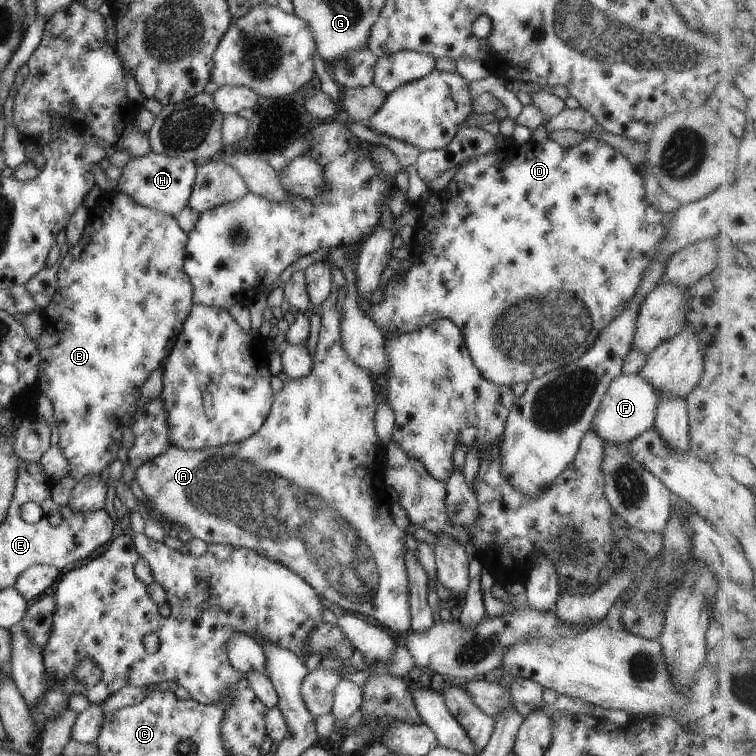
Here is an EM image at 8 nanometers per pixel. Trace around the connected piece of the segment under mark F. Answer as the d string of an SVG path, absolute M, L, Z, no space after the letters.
M622 373L614 378L602 397L591 428L604 442L629 443L633 438L653 427L658 405L658 393L649 381L636 373Z

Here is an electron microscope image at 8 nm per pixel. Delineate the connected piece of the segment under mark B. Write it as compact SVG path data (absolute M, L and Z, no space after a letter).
M105 191L98 203L88 210L88 222L80 242L70 247L64 260L60 263L57 272L56 294L47 307L41 311L43 318L43 329L40 337L36 340L39 348L40 362L37 382L32 391L33 395L44 394L50 399L53 406L55 424L59 428L58 446L63 452L70 465L68 474L81 481L84 477L100 475L101 471L110 465L116 458L118 450L122 447L122 436L124 430L133 425L132 417L137 412L137 402L141 393L142 385L147 381L149 374L152 374L161 364L165 362L182 330L184 321L190 314L193 301L193 286L191 278L183 269L185 248L188 242L187 232L184 232L178 224L177 217L166 214L138 204L127 194Z

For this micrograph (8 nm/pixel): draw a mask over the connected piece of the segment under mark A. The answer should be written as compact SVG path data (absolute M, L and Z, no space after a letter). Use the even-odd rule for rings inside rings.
M334 290L323 303L315 308L321 316L321 329L311 373L301 379L283 379L283 388L280 392L275 392L271 411L262 423L260 430L240 442L226 443L219 447L186 450L172 445L166 449L166 452L139 466L135 477L149 502L148 510L159 519L163 518L168 526L180 525L184 530L188 530L192 536L200 538L208 544L220 543L253 550L260 556L279 562L292 572L298 573L316 590L328 606L339 611L350 610L350 612L358 612L362 616L370 616L370 618L378 620L386 629L390 628L392 632L406 632L411 627L409 578L405 563L406 533L394 524L394 518L390 511L393 501L388 493L389 486L384 484L386 446L380 442L375 429L377 403L372 379L368 375L370 372L358 366L342 346L341 311L336 308L336 300L338 300L338 292ZM358 466L364 466L368 469L364 478L356 476Z

